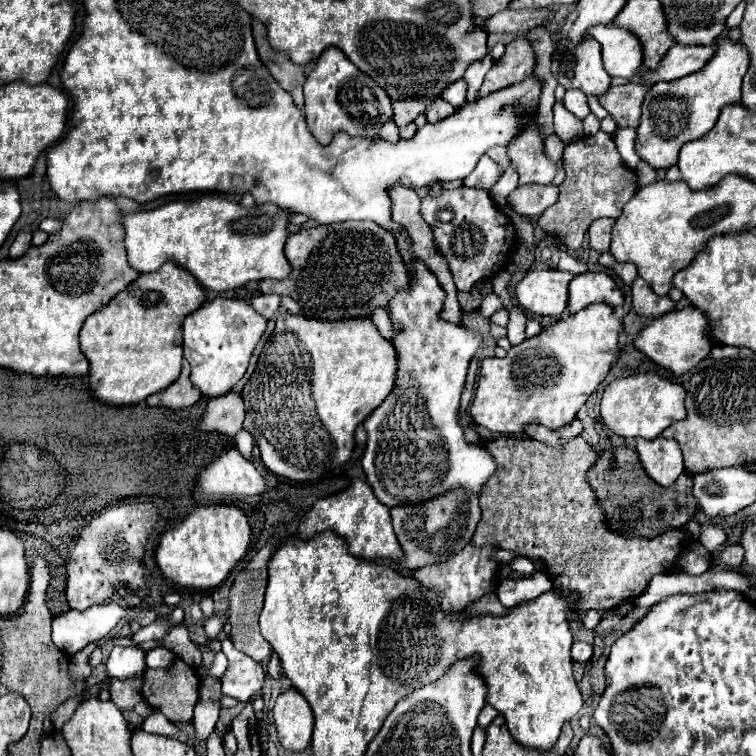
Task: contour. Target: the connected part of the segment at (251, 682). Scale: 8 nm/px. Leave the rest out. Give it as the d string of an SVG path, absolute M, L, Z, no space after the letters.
M229 638L221 640L223 652L229 660L227 672L221 676L223 694L237 698L239 702L249 702L253 694L259 694L265 682L265 670L259 662L239 652Z

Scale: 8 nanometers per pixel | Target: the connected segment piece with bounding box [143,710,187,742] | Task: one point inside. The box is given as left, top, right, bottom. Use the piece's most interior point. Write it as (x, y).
(156, 723)

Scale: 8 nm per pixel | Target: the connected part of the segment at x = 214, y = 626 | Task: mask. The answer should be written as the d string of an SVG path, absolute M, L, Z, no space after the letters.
M213 614L213 616L211 616L211 618L207 618L207 620L205 620L205 624L203 624L205 634L207 634L211 640L213 640L213 638L217 638L217 636L219 636L219 632L223 630L225 622L227 622L227 614Z

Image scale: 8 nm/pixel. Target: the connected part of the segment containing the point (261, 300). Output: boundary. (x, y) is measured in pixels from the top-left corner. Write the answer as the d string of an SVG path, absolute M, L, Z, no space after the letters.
M261 294L261 296L255 296L253 300L249 300L249 304L251 304L261 316L265 316L265 318L269 320L269 318L273 318L275 312L279 310L281 300L279 300L279 296L275 296L275 294Z

